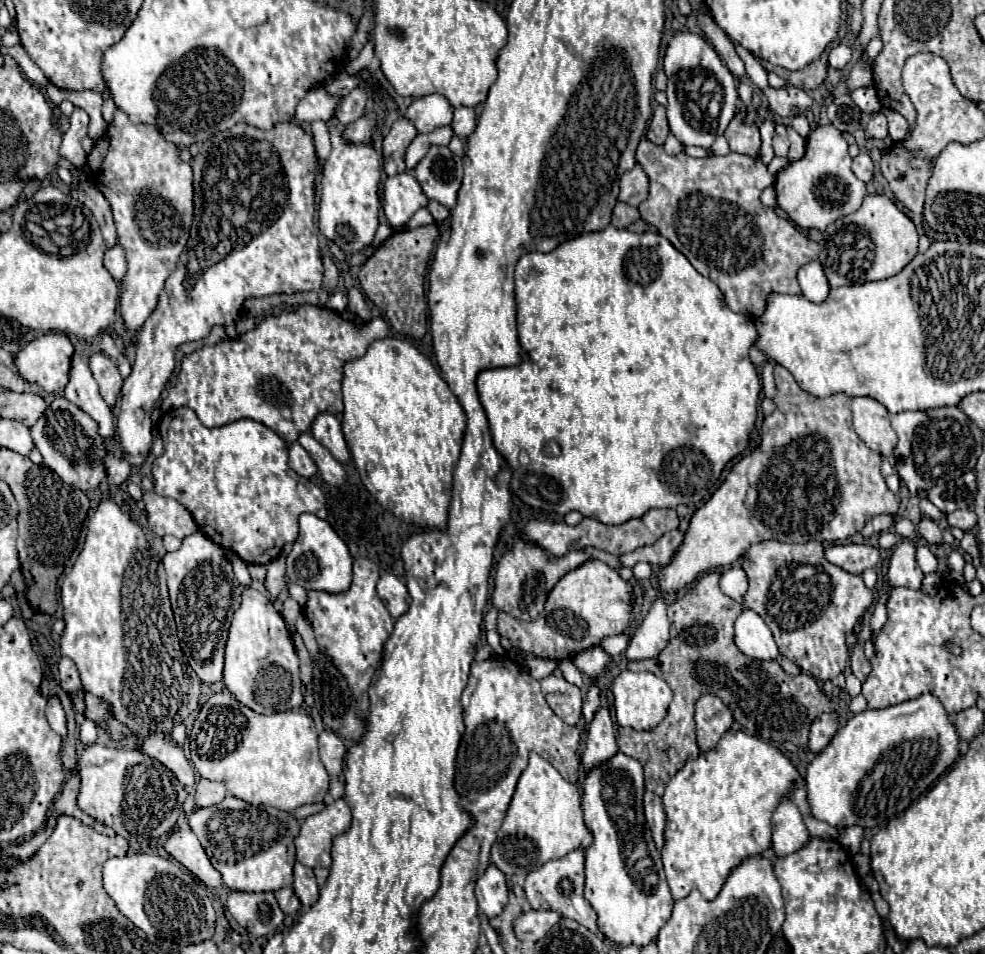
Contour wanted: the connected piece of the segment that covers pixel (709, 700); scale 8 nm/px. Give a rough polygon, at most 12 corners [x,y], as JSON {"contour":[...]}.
{"contour":[[719,697],[697,701],[697,745],[711,751],[733,715]]}

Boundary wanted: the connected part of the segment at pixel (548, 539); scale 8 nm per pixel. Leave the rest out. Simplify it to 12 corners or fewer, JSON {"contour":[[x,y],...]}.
{"contour":[[675,509],[623,525],[529,521],[521,539],[555,557],[595,547],[613,555],[679,527]]}

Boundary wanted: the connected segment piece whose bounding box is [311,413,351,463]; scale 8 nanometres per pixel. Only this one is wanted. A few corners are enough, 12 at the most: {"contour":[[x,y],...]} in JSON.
{"contour":[[321,413],[313,437],[339,461],[349,463],[341,419]]}

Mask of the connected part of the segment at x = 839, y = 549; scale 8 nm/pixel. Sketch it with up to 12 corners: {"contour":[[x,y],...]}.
{"contour":[[833,545],[825,559],[859,575],[879,561],[873,545]]}

